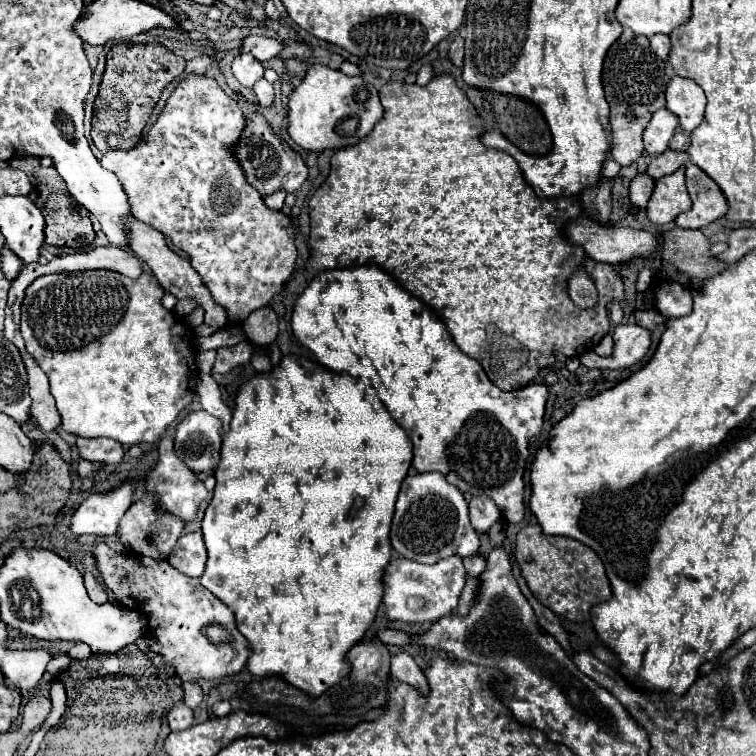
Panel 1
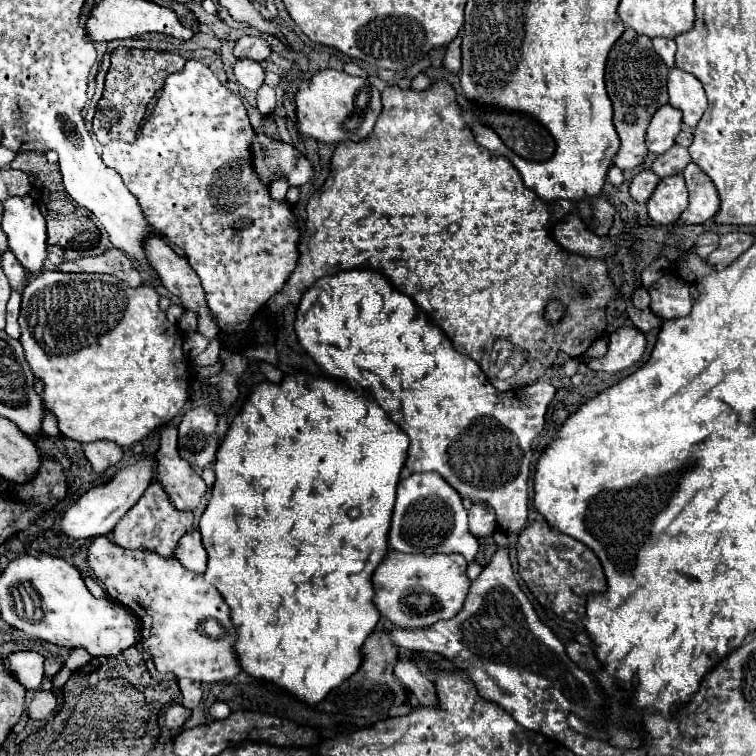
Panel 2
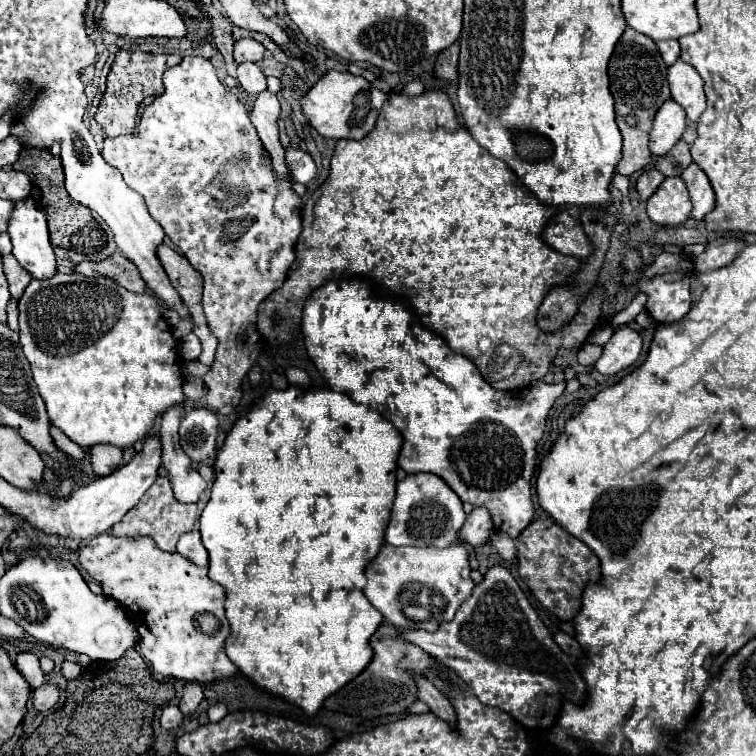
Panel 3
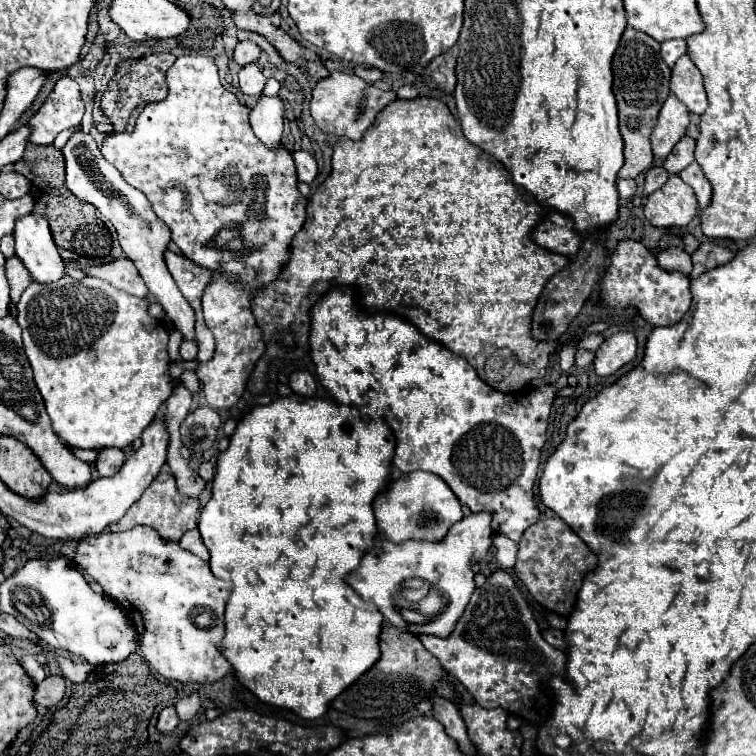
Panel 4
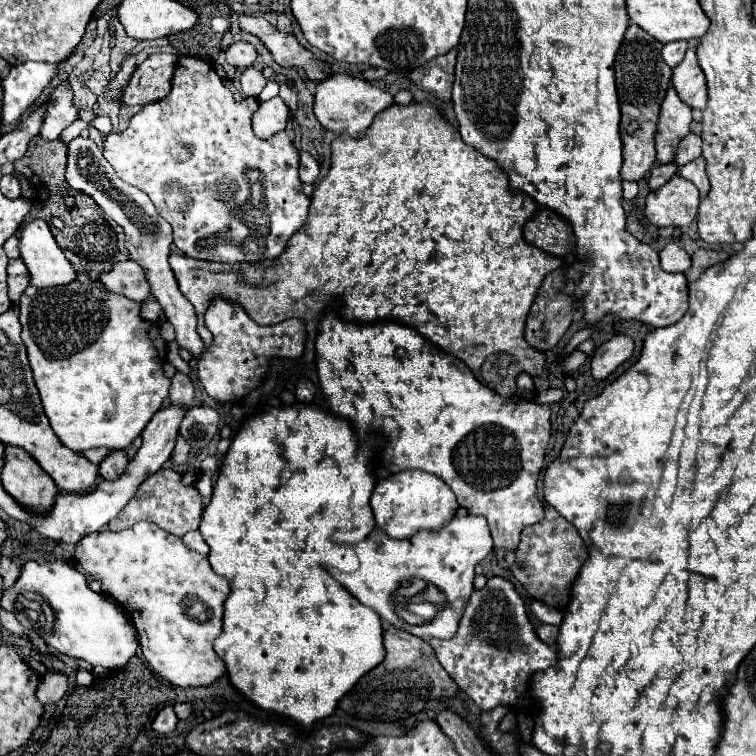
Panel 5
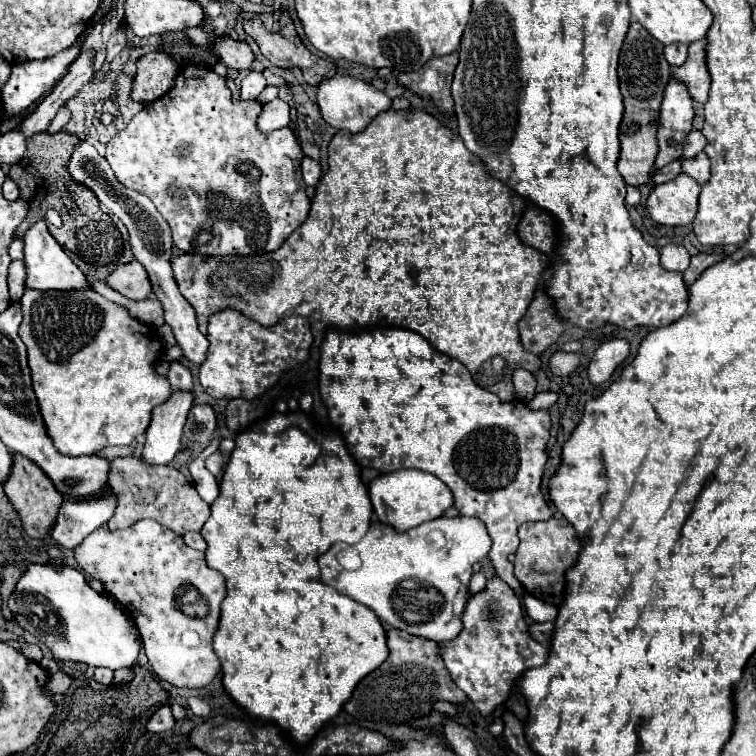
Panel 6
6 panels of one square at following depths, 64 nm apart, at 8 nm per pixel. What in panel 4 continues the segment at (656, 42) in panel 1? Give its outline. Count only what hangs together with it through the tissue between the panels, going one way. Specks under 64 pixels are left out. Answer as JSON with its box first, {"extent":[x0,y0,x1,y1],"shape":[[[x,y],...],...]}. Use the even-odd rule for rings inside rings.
{"extent":[662,40,686,68],"shape":[[[666,40],[664,44],[662,44],[662,58],[664,58],[664,62],[672,68],[674,66],[674,62],[682,56],[682,54],[686,54],[686,40]]]}

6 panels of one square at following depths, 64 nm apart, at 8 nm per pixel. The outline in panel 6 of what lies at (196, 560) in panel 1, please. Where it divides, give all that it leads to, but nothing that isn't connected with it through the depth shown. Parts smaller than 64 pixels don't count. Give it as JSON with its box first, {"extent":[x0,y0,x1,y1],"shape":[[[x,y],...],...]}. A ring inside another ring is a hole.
{"extent":[184,532,206,550],"shape":[[[186,532],[184,534],[184,542],[190,546],[190,548],[194,548],[194,550],[206,550],[206,540],[202,538],[202,534],[200,532]]]}

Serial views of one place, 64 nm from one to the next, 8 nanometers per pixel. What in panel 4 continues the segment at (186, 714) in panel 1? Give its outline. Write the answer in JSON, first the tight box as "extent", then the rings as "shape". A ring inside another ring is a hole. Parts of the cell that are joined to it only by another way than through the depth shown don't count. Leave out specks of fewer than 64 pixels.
{"extent":[156,706,180,732],"shape":[[[168,706],[168,708],[164,708],[164,710],[160,712],[158,722],[156,722],[156,728],[158,728],[160,732],[172,732],[172,730],[178,726],[178,722],[180,722],[180,718],[176,716],[174,706]]]}

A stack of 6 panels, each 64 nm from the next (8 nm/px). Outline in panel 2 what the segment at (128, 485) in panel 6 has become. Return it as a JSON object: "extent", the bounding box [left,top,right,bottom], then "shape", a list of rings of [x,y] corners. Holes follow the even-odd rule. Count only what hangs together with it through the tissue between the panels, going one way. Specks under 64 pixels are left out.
{"extent":[84,442,194,556],"shape":[[[92,442],[84,444],[84,454],[92,464],[94,472],[106,472],[110,466],[116,466],[122,460],[122,448],[112,442]],[[154,482],[132,508],[132,512],[120,518],[120,524],[116,524],[116,528],[112,530],[112,536],[114,542],[124,548],[152,548],[162,556],[172,556],[178,540],[192,528],[192,524],[194,524],[194,514],[178,510],[164,492],[162,484]]]}

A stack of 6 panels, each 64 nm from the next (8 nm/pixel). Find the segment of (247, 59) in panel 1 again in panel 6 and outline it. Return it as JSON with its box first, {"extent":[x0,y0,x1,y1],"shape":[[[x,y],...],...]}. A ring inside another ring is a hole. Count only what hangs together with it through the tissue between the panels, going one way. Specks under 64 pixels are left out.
{"extent":[240,72,264,100],"shape":[[[248,72],[248,76],[240,84],[240,100],[256,100],[264,88],[264,76],[260,72]]]}

